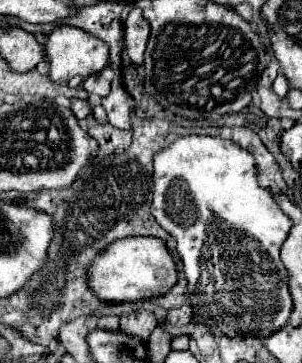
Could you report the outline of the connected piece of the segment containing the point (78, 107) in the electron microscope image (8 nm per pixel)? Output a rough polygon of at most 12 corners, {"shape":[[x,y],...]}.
{"shape":[[89,99],[71,101],[71,111],[77,119],[85,119],[93,113]]}

